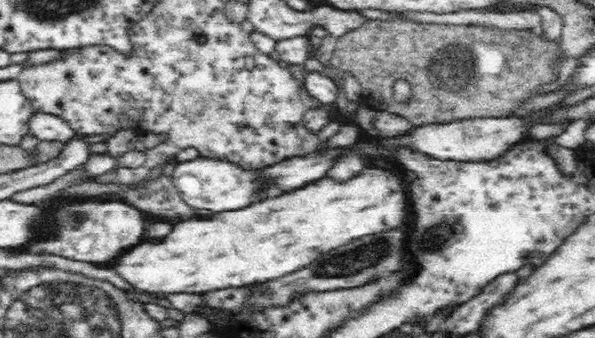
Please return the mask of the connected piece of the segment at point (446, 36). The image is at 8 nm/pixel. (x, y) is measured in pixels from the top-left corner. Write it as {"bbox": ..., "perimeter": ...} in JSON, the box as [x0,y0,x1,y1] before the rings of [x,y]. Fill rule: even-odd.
{"bbox":[329,20,566,126],"perimeter":[[[370,20],[358,30],[338,38],[329,64],[359,81],[363,104],[375,111],[406,117],[415,126],[426,126],[474,116],[512,116],[520,106],[526,106],[532,98],[547,94],[546,88],[558,82],[560,68],[566,60],[560,50],[560,42],[562,38],[549,39],[541,29],[500,30],[492,26],[456,26],[456,30],[450,30],[450,26],[438,24]],[[368,36],[372,36],[368,42],[370,46],[356,46]],[[386,60],[390,64],[388,68],[382,68]],[[394,78],[406,78],[410,80],[410,86],[414,86],[414,98],[410,98],[410,104],[404,106],[388,102],[390,98],[386,94]]]}

